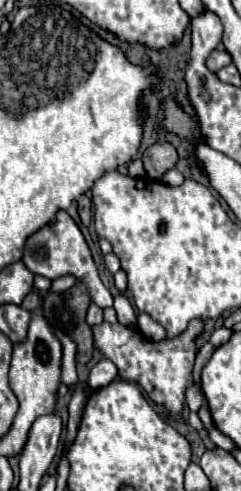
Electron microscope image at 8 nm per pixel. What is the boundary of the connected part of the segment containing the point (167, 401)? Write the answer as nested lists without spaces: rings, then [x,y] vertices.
[[[193,319],[189,327],[175,339],[163,339],[163,341],[151,341],[145,335],[141,335],[139,329],[131,329],[119,323],[103,321],[99,325],[93,325],[93,337],[95,347],[101,351],[101,355],[117,365],[117,377],[137,383],[147,397],[165,407],[171,415],[181,415],[185,407],[185,393],[187,387],[191,387],[191,369],[195,363],[197,345],[195,339],[203,331],[203,319]]]

